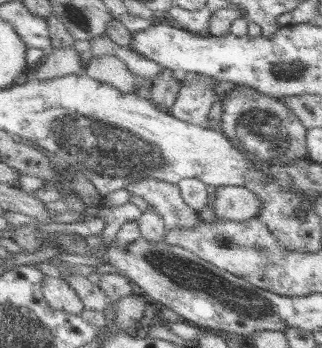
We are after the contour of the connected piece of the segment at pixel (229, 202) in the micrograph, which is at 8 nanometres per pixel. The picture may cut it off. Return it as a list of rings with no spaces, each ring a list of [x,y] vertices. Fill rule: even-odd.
[[[218,186],[214,210],[218,219],[244,222],[259,215],[265,202],[245,186]]]

